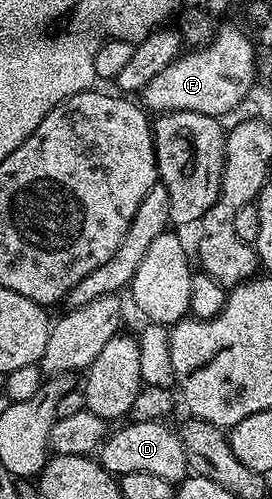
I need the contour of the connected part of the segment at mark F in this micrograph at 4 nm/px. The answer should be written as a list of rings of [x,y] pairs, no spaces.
[[[223,26],[214,39],[201,49],[195,50],[194,55],[182,55],[173,59],[168,69],[156,73],[152,81],[140,93],[140,103],[147,112],[165,113],[167,111],[199,111],[205,115],[219,117],[234,109],[240,101],[251,94],[250,86],[254,83],[254,47],[256,43],[249,34],[246,35],[238,27]]]

